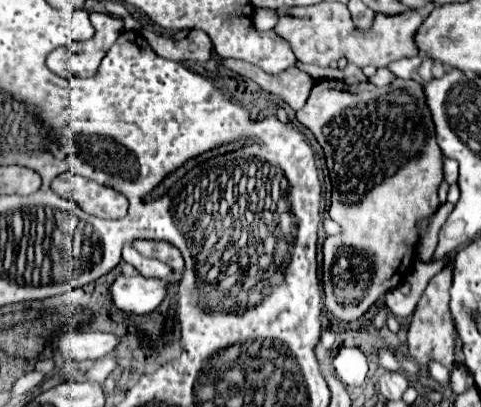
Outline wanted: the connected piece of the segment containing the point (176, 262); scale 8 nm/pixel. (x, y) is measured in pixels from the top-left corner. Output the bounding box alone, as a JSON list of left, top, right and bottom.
[133,240,183,270]

